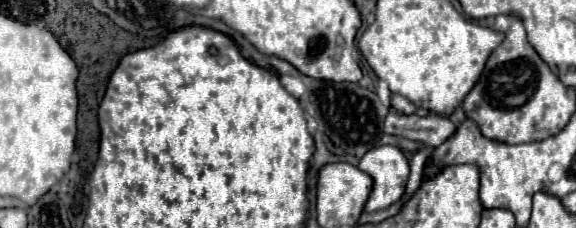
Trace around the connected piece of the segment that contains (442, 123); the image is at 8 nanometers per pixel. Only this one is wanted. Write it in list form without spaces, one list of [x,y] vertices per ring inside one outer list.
[[[392,111],[384,121],[384,131],[390,135],[400,135],[412,141],[422,141],[426,145],[438,147],[448,137],[452,137],[452,133],[456,133],[456,125],[440,115],[418,117],[418,115],[400,115]]]

